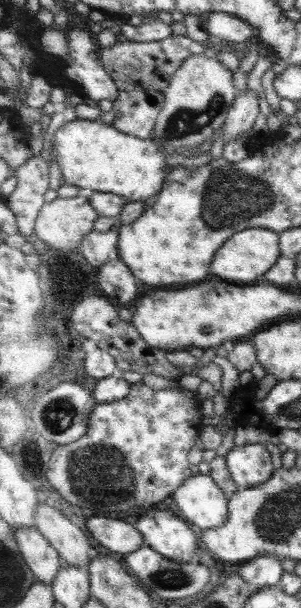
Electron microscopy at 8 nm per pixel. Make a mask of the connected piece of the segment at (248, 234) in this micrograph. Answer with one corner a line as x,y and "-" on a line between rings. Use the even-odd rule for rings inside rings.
247,228
230,235
219,247
219,251
215,251
211,259
211,273
221,279
249,283
263,275
277,261
279,255
278,235
275,232
263,228

